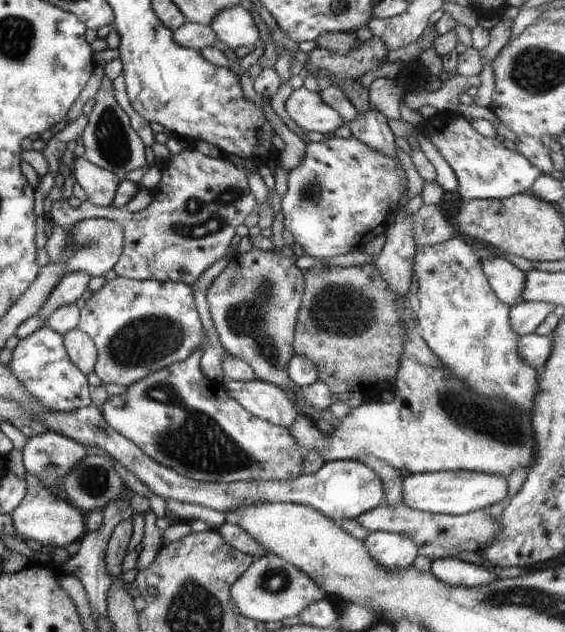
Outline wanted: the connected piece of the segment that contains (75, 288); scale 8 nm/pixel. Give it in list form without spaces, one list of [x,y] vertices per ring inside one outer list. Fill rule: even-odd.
[[[72,271],[64,275],[48,297],[46,305],[42,307],[38,315],[44,322],[50,318],[52,312],[75,303],[84,294],[88,286],[91,274],[88,271]]]

